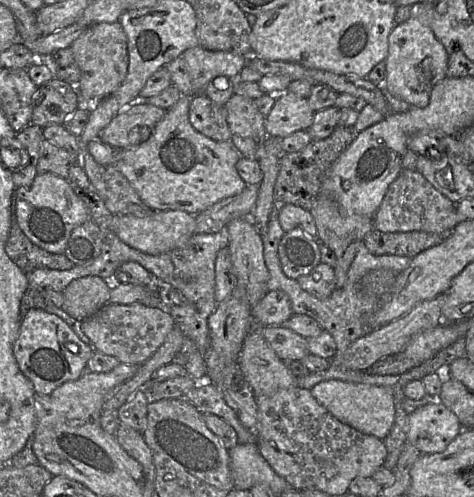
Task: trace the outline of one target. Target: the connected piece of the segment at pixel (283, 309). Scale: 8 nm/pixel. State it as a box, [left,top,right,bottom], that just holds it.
[252,290,292,327]

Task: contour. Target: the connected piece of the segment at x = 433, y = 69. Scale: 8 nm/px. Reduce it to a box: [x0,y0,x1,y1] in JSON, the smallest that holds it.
[377,15,448,108]

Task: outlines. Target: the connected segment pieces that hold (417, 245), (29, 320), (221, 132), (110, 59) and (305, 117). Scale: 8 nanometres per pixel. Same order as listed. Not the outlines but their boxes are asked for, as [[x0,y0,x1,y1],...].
[[363,229,446,259],[13,308,94,394],[189,94,231,141],[69,21,128,102],[264,92,315,138]]

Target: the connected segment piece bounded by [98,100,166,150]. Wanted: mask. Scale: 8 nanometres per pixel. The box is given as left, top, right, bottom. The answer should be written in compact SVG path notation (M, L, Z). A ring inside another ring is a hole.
M143 100L129 104L122 109L98 135L99 140L109 144L115 150L131 147L129 132L134 127L140 127L141 142L151 136L155 123L165 115L166 110Z

